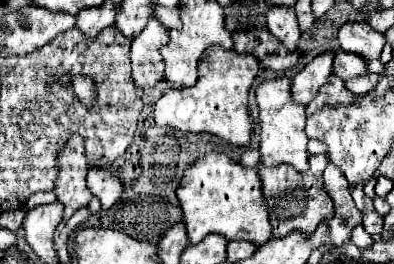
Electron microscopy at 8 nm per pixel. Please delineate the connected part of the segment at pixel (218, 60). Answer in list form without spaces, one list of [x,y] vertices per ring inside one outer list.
[[[221,46],[209,48],[199,62],[199,80],[191,88],[167,90],[155,104],[155,122],[159,126],[177,128],[183,132],[209,132],[229,140],[231,144],[247,146],[251,142],[251,118],[247,96],[253,80],[259,74],[259,60],[253,54],[237,54]]]

